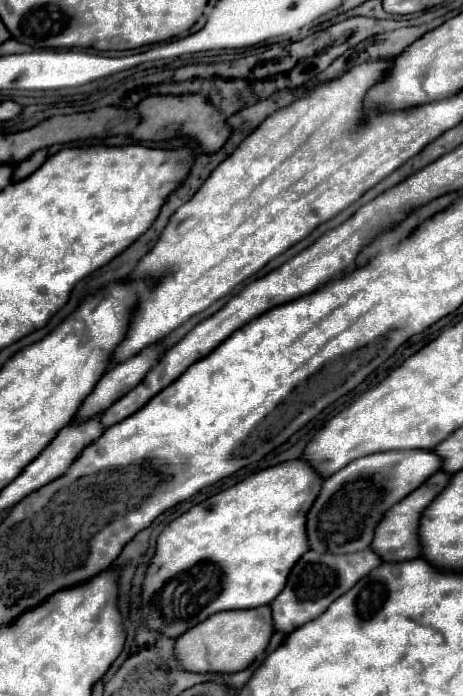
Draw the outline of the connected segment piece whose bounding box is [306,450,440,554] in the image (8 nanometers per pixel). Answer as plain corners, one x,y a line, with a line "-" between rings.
430,450
378,452
350,462
322,482
320,494
306,514
306,536
310,550
322,554
352,554
366,550
384,512
438,470
440,458

